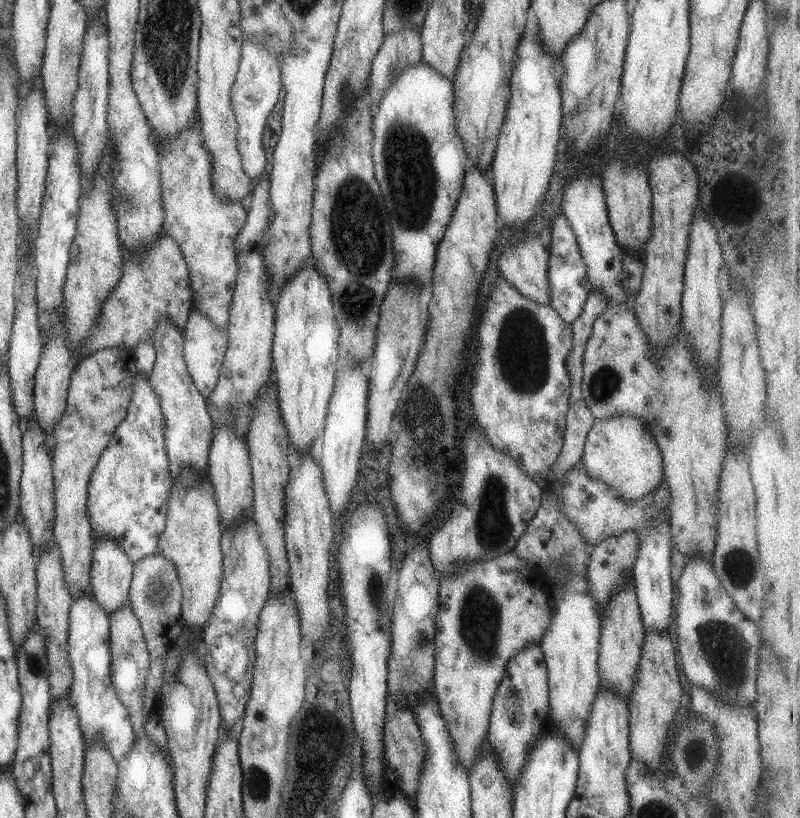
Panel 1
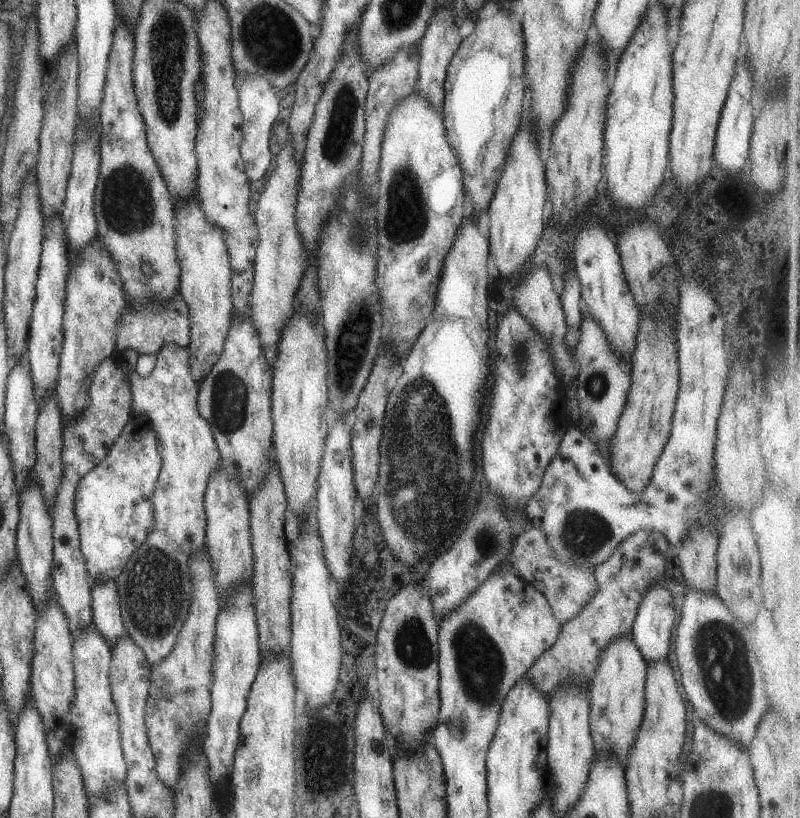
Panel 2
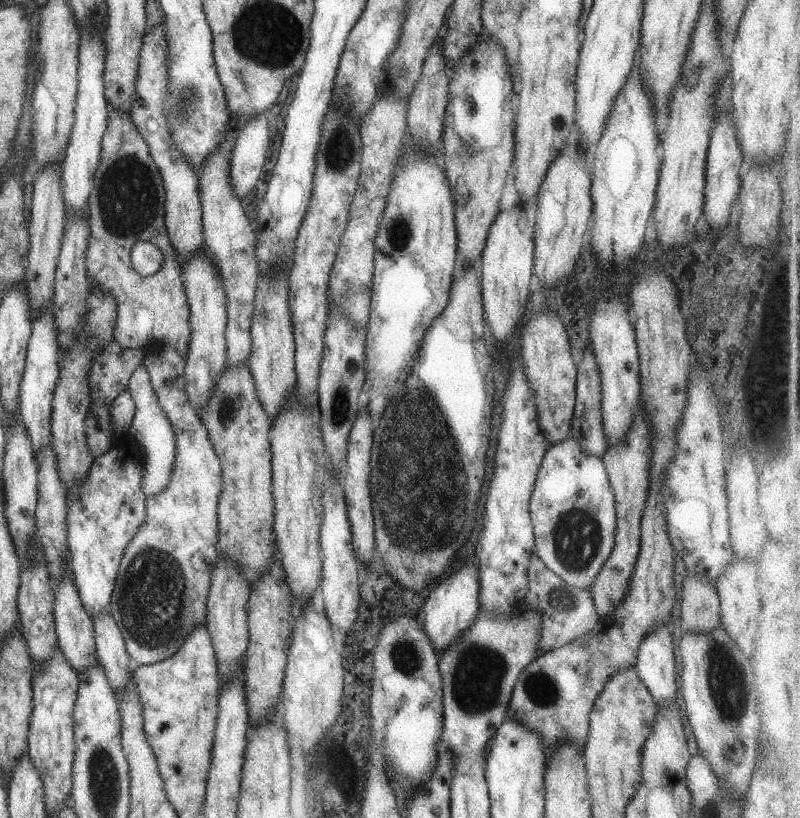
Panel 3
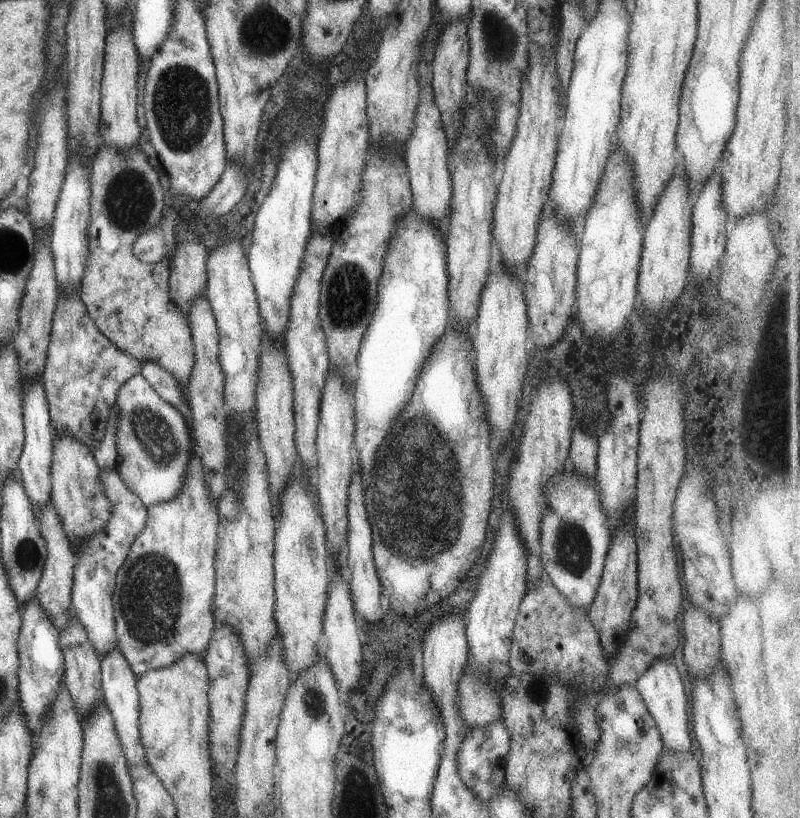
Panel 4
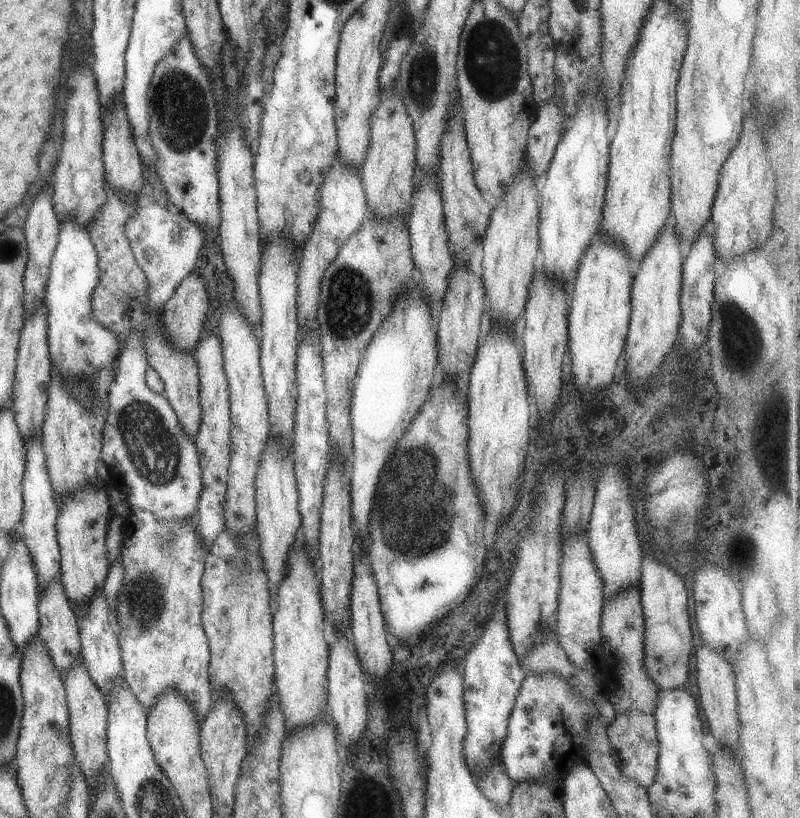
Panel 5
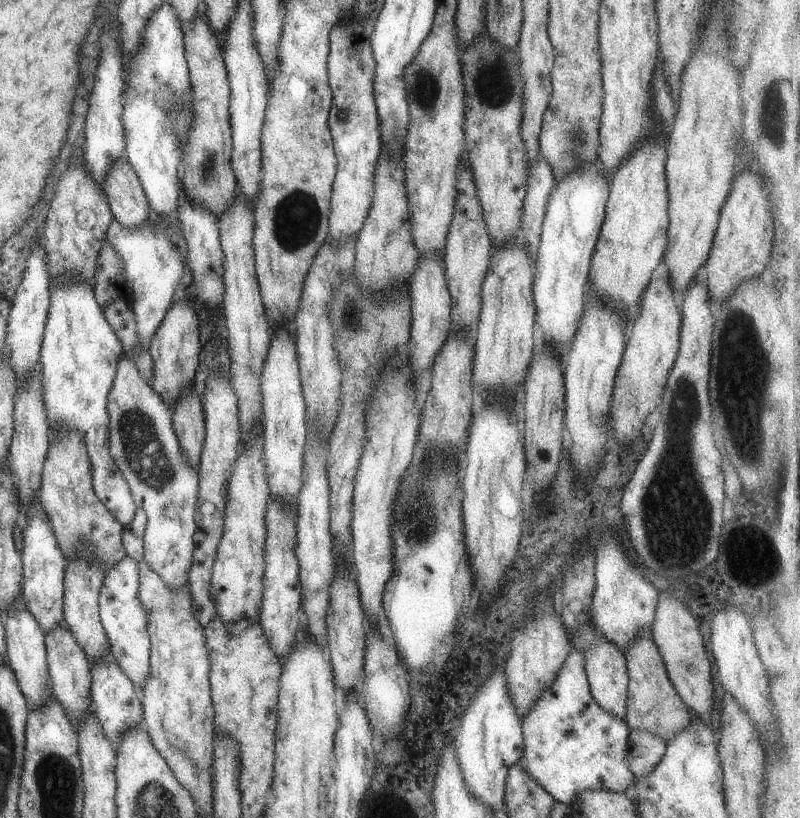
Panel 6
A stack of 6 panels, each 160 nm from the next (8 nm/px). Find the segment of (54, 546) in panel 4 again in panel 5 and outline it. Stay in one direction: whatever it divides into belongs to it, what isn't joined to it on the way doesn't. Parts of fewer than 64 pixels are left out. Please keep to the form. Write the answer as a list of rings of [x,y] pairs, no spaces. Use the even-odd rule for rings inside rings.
[[[59,578],[53,579],[38,597],[38,637],[43,641],[47,649],[51,662],[56,666],[56,670],[61,673],[61,678],[65,678],[71,665],[80,660],[80,638],[76,616],[71,610],[69,599],[64,595],[62,584]]]

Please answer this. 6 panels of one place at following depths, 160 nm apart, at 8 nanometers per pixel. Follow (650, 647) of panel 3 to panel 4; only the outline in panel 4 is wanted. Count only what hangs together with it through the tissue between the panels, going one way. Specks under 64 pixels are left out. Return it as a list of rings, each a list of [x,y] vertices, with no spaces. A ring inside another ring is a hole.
[[[655,659],[642,675],[634,682],[635,690],[640,694],[646,709],[653,717],[655,726],[660,734],[663,751],[672,753],[689,753],[691,750],[691,738],[687,728],[687,712],[685,712],[685,688],[679,677],[679,672],[671,659]]]

